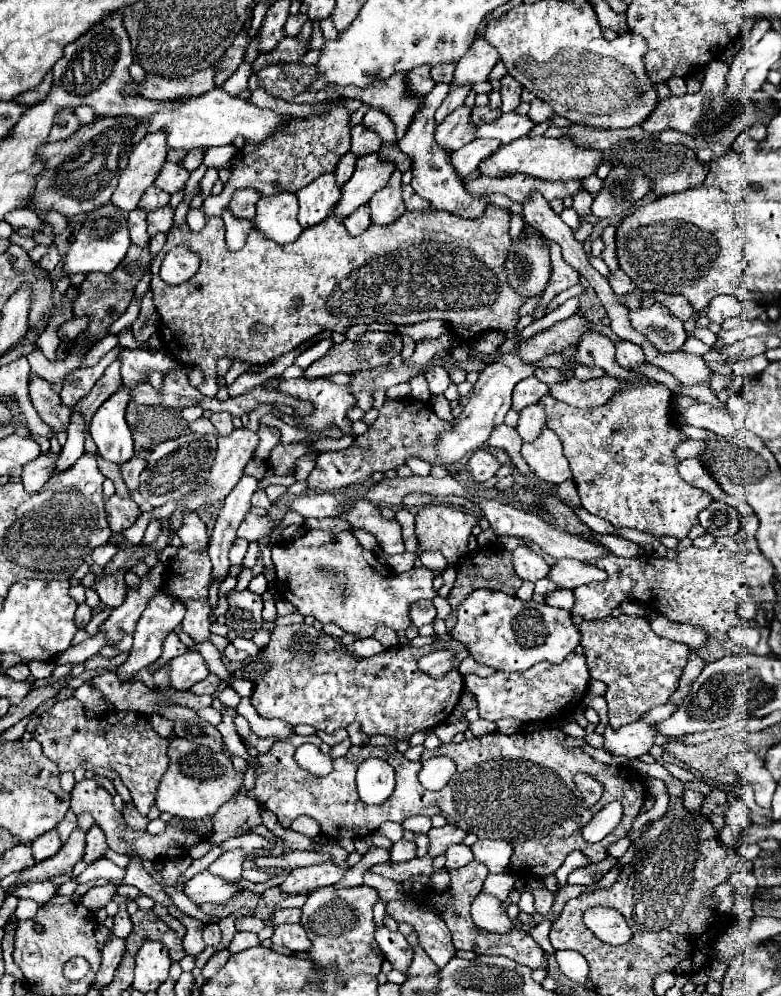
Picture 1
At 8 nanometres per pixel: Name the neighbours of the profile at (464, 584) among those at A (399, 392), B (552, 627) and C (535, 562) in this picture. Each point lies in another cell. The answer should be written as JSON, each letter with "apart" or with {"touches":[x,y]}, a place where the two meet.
{"A":"apart","B":{"touches":[469,594]},"C":{"touches":[514,569]}}

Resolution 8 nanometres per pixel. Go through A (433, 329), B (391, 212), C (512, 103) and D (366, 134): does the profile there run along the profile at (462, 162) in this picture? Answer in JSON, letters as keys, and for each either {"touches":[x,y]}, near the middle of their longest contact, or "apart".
{"A":"apart","B":"apart","C":"apart","D":"apart"}

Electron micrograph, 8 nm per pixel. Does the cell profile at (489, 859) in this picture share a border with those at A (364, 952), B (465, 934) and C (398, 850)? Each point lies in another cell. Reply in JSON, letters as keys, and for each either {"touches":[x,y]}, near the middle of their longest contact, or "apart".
{"A":"apart","B":{"touches":[482,863]},"C":"apart"}

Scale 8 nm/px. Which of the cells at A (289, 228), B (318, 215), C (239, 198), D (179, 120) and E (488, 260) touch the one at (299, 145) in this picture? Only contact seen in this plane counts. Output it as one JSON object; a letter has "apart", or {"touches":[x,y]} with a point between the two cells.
{"A":{"touches":[279,192]},"B":{"touches":[313,181]},"C":{"touches":[243,188]},"D":{"touches":[269,136]},"E":{"touches":[212,215]}}

